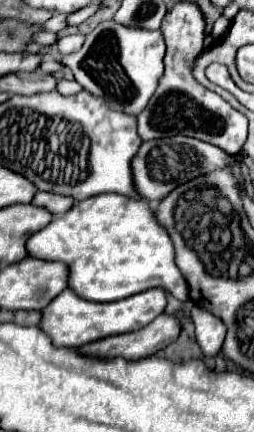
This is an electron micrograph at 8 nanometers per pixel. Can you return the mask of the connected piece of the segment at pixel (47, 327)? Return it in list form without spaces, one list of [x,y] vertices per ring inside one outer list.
[[[150,288],[140,294],[116,300],[116,302],[88,302],[78,298],[72,290],[60,292],[44,310],[40,318],[40,328],[50,336],[54,346],[64,348],[80,348],[88,342],[122,334],[122,332],[134,332],[146,324],[150,324],[158,314],[162,314],[166,306],[166,296],[162,288]]]

